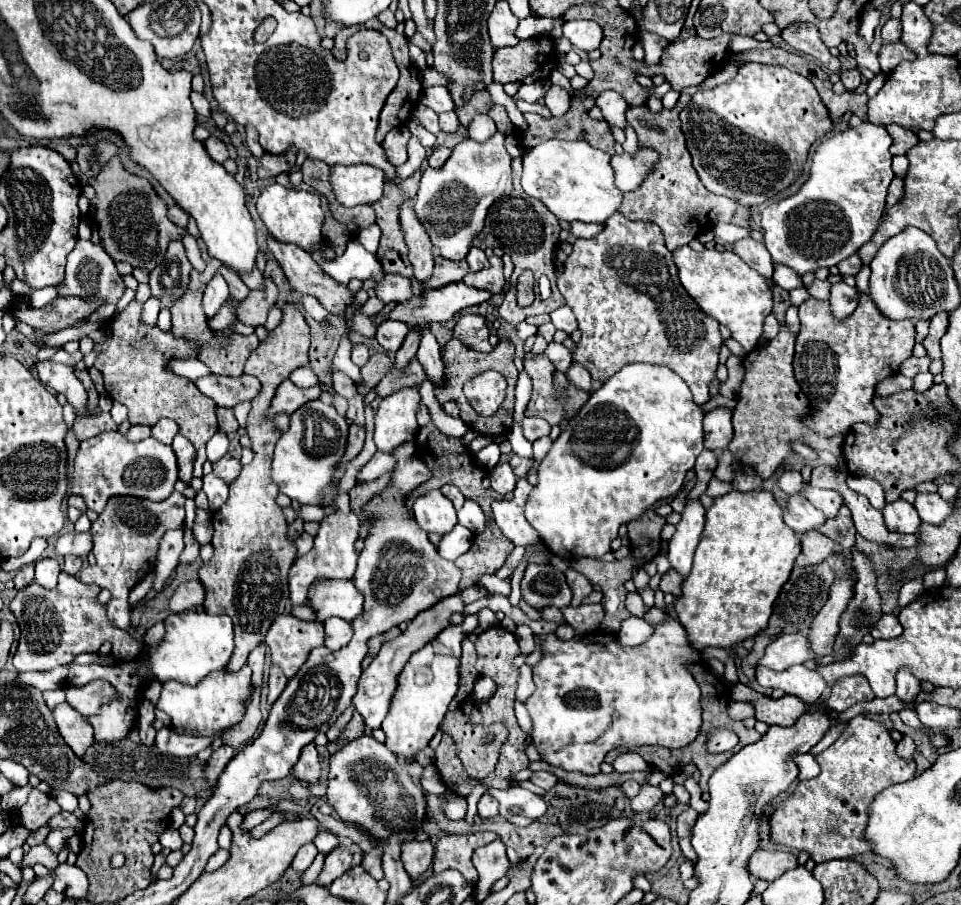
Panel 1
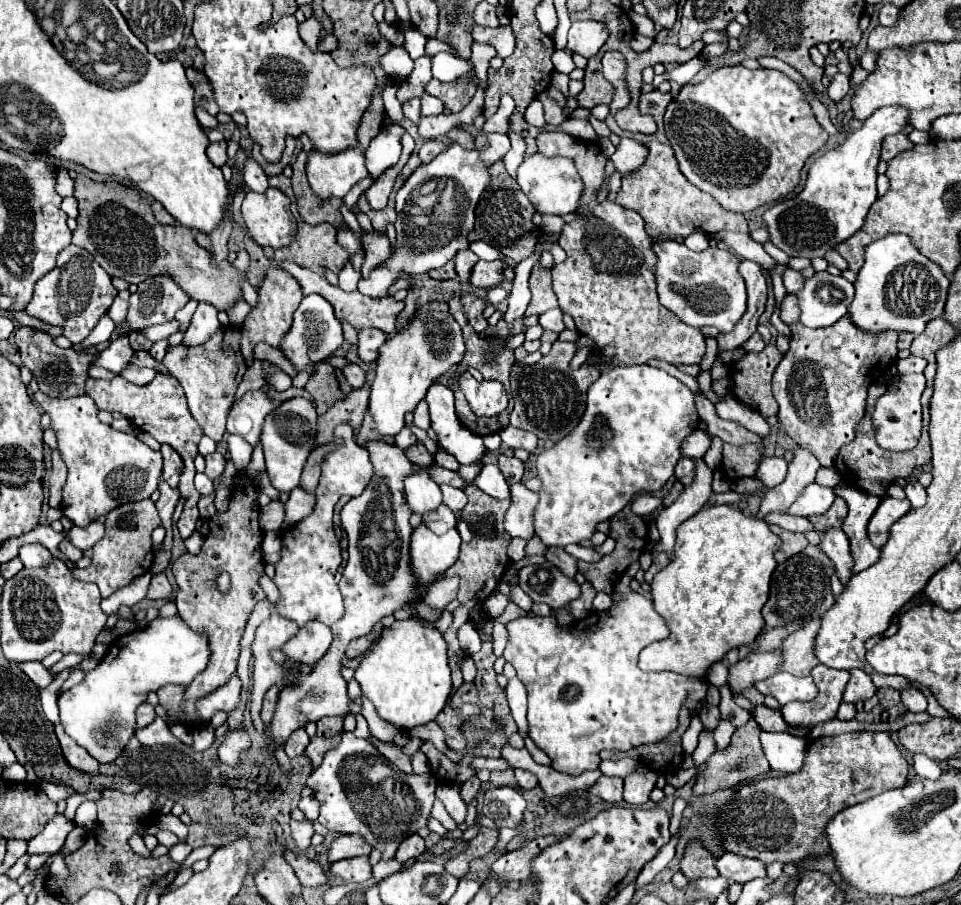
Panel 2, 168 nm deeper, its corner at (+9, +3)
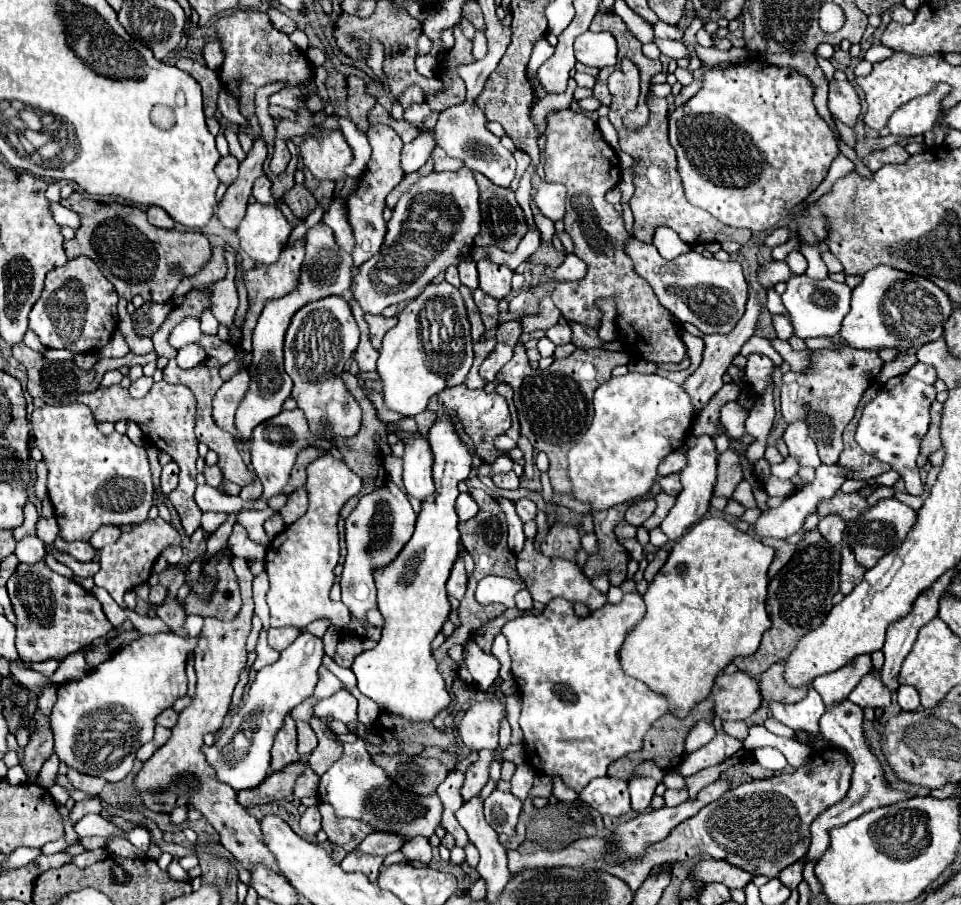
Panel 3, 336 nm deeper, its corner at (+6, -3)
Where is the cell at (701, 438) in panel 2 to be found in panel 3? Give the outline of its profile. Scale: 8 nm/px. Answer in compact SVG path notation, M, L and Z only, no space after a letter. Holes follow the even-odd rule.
M675 450L663 460L663 464L659 466L659 474L667 476L667 474L673 474L673 472L681 472L685 466L687 466L687 452Z

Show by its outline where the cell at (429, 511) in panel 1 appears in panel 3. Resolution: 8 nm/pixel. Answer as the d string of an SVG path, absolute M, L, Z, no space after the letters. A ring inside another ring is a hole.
M425 436L403 440L405 454L403 454L403 484L409 496L425 502L431 492L435 492L435 482L431 476L433 454Z

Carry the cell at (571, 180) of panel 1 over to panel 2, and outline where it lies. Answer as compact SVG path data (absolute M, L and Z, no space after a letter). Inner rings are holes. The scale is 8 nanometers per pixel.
M534 154L520 164L518 184L538 212L558 214L558 216L576 210L578 200L580 200L582 190L584 190L584 184L580 182L580 176L576 172L572 160L568 160L568 158L546 158L542 154Z

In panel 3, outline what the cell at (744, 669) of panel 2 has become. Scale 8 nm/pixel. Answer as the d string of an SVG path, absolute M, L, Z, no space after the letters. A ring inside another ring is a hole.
M749 672L719 674L713 686L715 714L723 720L745 720L749 718L763 702L759 690L759 678Z

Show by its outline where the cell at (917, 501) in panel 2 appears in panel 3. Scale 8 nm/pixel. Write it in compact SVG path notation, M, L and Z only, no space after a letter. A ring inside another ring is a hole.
M907 374L895 376L879 390L875 400L865 406L855 432L857 444L881 462L889 460L891 468L895 468L903 476L907 492L913 496L923 494L923 482L919 478L919 468L915 460L919 456L921 440L929 428L929 406L933 400L935 388L931 384L923 384L921 380L915 380Z

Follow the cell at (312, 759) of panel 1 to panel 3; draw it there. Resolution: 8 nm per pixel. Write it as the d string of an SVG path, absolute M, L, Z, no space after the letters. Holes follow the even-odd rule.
M297 722L297 752L301 756L311 754L317 748L317 736L309 724Z

